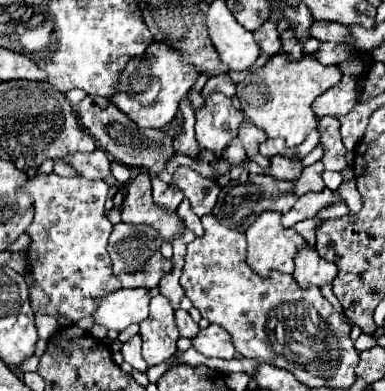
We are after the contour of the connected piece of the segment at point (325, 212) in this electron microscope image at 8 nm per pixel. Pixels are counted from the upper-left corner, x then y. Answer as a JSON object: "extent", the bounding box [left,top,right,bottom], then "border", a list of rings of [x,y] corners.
{"extent":[316,202,349,220],"border":[[[337,202],[332,206],[320,210],[320,212],[316,214],[316,217],[326,220],[326,219],[339,218],[347,214],[349,214],[348,207],[344,203]]]}

